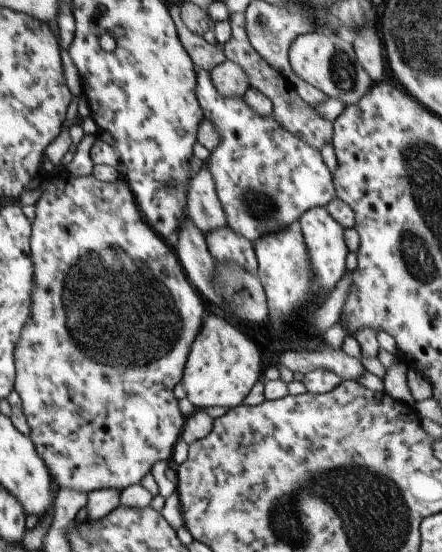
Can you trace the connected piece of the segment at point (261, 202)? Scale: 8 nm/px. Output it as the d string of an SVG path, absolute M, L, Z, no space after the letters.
M209 71L196 74L195 97L207 118L218 131L220 142L209 152L206 166L215 186L215 193L225 214L226 225L234 234L244 237L252 244L256 239L272 231L280 230L297 221L302 213L312 207L324 207L334 197L335 190L331 176L326 169L320 153L310 148L302 139L283 129L273 118L256 115L243 101L242 97L224 98L211 83Z

